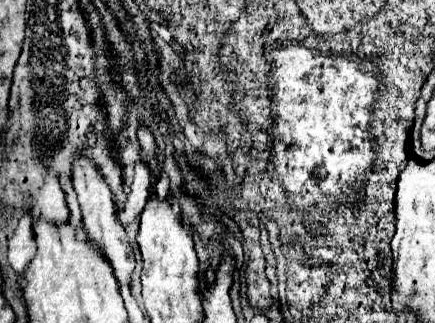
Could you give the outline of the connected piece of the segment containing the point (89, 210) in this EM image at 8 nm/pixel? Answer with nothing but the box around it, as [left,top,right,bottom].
[73,158,135,286]

